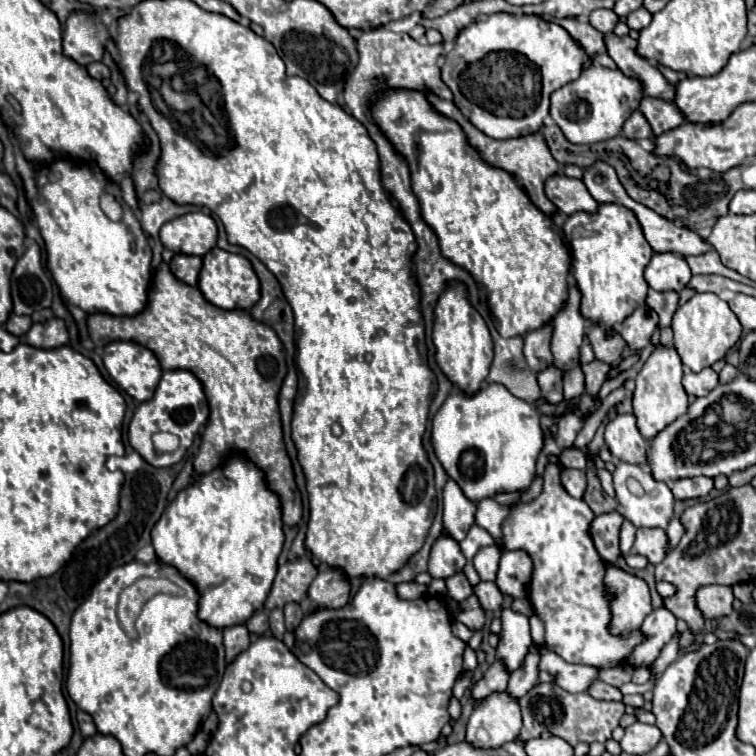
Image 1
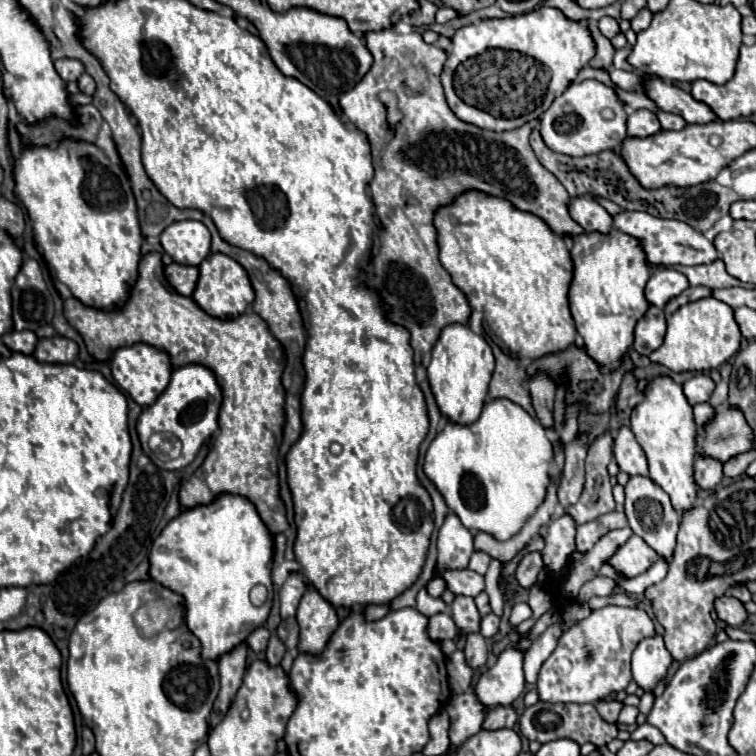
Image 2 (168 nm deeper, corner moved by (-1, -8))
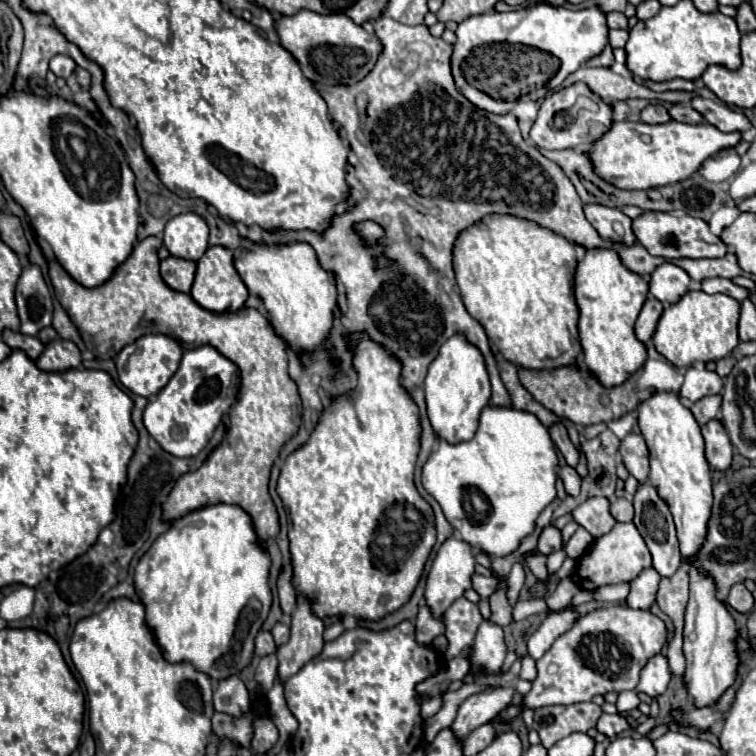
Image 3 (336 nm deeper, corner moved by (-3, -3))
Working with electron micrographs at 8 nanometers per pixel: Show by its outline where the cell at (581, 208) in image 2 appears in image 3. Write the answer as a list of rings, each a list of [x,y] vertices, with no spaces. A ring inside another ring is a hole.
[[[586,205],[584,213],[602,239],[610,239],[614,243],[624,245],[636,243],[636,235],[632,233],[632,219],[626,217],[620,209],[604,205]]]

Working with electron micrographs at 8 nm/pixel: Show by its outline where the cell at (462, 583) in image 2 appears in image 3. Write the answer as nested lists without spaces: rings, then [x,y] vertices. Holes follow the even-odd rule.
[[[472,575],[472,585],[474,585],[474,591],[484,599],[488,599],[500,587],[496,577],[484,577],[484,575]]]

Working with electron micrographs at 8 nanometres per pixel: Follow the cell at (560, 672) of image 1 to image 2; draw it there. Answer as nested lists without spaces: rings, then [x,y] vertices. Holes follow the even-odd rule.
[[[604,606],[598,610],[592,610],[592,614],[572,628],[564,630],[560,636],[558,648],[552,652],[552,656],[542,664],[536,688],[540,694],[540,700],[546,702],[596,702],[600,698],[610,696],[612,692],[620,692],[628,686],[632,680],[630,672],[630,658],[636,648],[636,644],[654,634],[654,622],[642,608],[624,608],[624,606]]]

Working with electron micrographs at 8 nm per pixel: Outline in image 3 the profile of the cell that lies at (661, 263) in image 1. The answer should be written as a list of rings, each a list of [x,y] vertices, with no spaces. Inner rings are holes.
[[[664,261],[652,273],[650,293],[656,299],[660,299],[662,303],[676,303],[676,301],[680,301],[690,287],[692,287],[690,275],[682,267],[674,265],[674,263]]]

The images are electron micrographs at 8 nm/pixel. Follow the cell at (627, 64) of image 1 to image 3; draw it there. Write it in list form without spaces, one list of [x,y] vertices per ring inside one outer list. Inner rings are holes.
[[[696,97],[692,101],[692,107],[696,111],[700,111],[708,123],[712,123],[714,127],[718,127],[720,131],[738,131],[744,133],[752,127],[752,123],[746,119],[746,115],[742,111],[730,109],[718,101],[710,101],[704,97]]]

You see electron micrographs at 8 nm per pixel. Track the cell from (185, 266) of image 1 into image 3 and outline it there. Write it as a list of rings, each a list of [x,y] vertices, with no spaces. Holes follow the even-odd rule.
[[[168,257],[168,259],[160,261],[160,275],[162,275],[164,283],[174,291],[190,293],[194,273],[196,273],[194,261],[186,261],[186,259],[178,259],[178,257]]]

